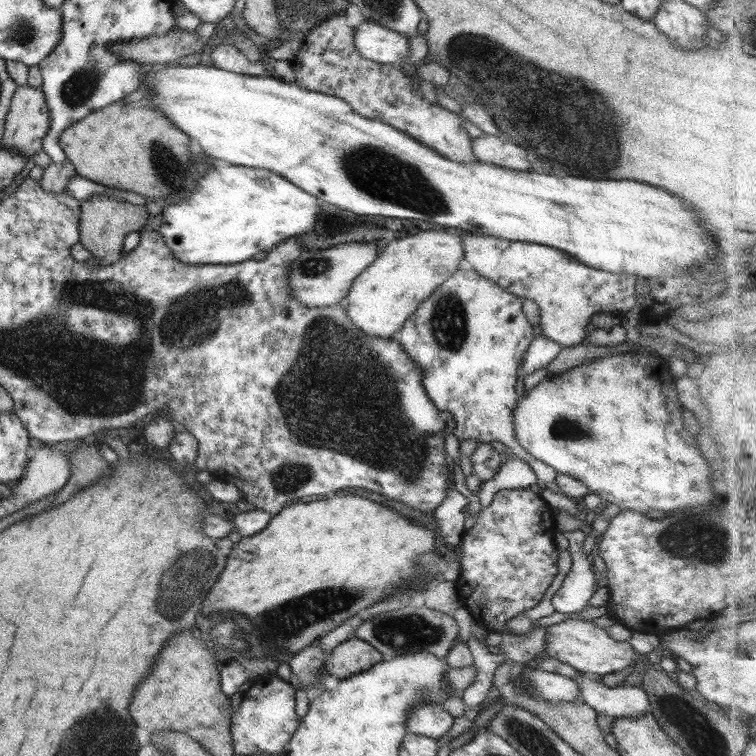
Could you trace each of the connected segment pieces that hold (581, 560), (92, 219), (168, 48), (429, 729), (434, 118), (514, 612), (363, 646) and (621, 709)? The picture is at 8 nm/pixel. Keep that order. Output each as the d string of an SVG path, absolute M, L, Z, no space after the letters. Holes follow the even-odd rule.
M570 530L565 534L568 540L567 551L571 557L571 567L563 578L559 590L551 596L555 612L569 614L585 608L593 593L598 589L598 575L582 550L585 535L580 530ZM575 532L575 534L571 534ZM581 540L581 544L579 544Z
M94 194L89 200L79 205L78 243L90 253L89 261L98 261L108 254L122 251L123 238L128 232L140 232L151 222L147 220L147 212L143 206L133 206L110 194Z
M173 26L169 32L157 38L145 40L129 40L129 42L113 42L106 46L111 54L120 56L137 64L153 64L165 66L168 62L177 62L179 58L201 52L205 43L199 41L196 32L186 32Z
M420 704L410 708L406 732L436 740L451 729L454 716L438 704Z
M345 12L334 14L313 28L307 37L299 41L301 46L297 54L289 61L294 72L294 83L303 90L343 100L353 112L390 124L447 160L463 164L476 162L471 148L472 139L461 127L460 118L415 95L409 79L397 64L379 64L363 58L353 45L353 34L355 28L345 23Z
M528 488L499 490L485 508L476 511L478 512L478 514L476 514L476 518L469 522L463 538L461 539L462 557L461 564L459 564L461 566L461 570L456 584L456 589L458 590L458 595L462 600L463 606L470 612L470 615L475 622L482 622L489 632L509 633L509 630L505 627L506 621L514 616L517 617L519 613L523 613L527 609L536 606L541 601L546 589L550 586L553 576L557 574L558 549L554 545L553 541L554 535L558 532L556 528L555 511L551 508L551 506L547 505L540 496L530 492Z
M351 636L330 650L323 665L327 674L343 679L363 672L381 660L380 652L363 640Z
M579 673L573 678L577 683L581 702L592 708L596 714L609 718L627 718L647 712L648 698L639 686L617 685L607 687Z

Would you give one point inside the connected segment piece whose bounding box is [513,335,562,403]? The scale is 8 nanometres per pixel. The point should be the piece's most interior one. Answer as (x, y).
(541, 350)

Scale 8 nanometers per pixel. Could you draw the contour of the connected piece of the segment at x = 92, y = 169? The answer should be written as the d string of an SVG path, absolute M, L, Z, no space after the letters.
M121 100L91 112L59 135L59 146L79 176L106 187L135 192L147 198L163 198L183 190L183 186L179 184L185 178L181 176L185 176L185 172L193 168L193 158L187 152L187 136L183 136L183 132L175 128L163 113L146 103L125 103Z

